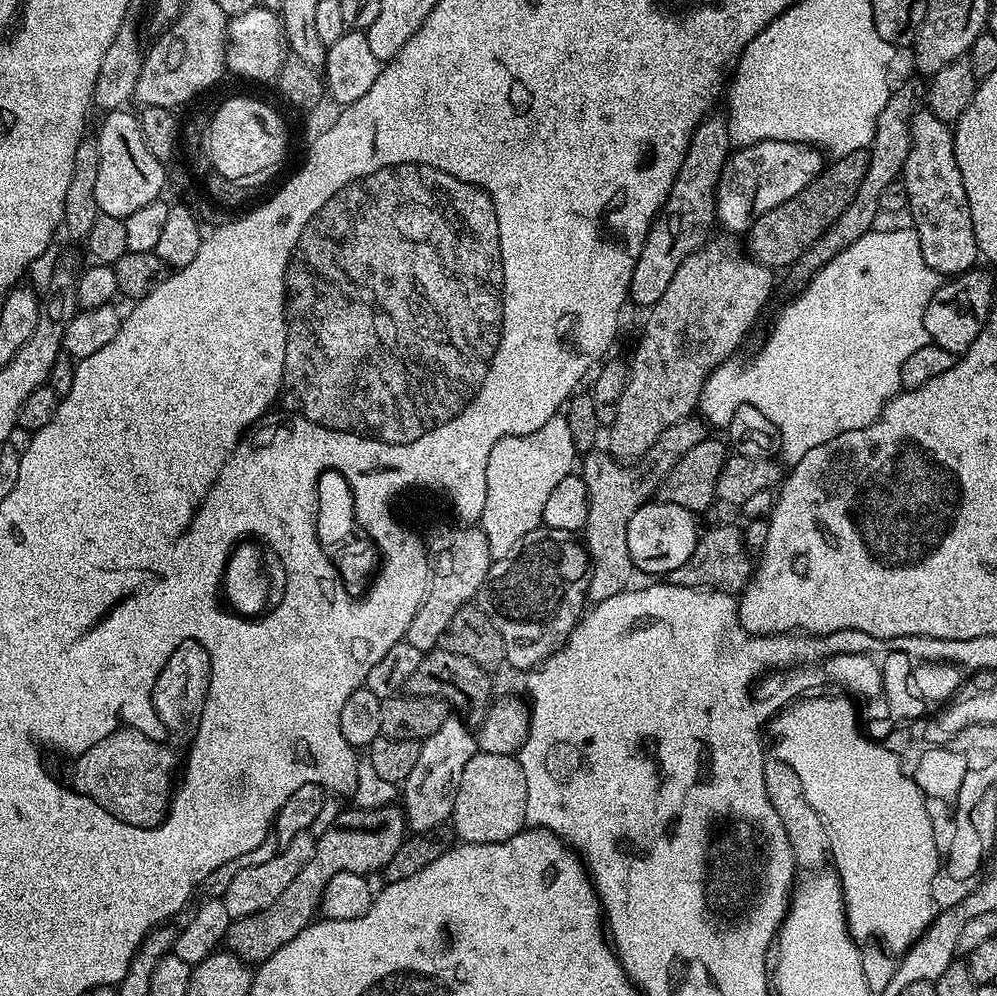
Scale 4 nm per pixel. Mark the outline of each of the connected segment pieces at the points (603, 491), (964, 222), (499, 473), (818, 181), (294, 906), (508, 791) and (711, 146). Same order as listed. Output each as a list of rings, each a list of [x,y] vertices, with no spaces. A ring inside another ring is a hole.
[[[703,419],[680,420],[665,430],[650,451],[635,462],[617,462],[607,451],[583,453],[582,475],[588,490],[588,513],[582,529],[582,543],[588,550],[590,561],[589,601],[614,598],[614,594],[625,591],[633,583],[634,565],[630,558],[630,548],[626,546],[626,530],[630,526],[630,518],[634,518],[636,511],[657,495],[660,483],[670,474],[670,470],[674,470],[676,463],[687,452],[694,450],[698,442],[706,439],[704,428],[706,424]]]
[[[927,110],[913,112],[911,126],[912,149],[906,154],[902,191],[908,195],[906,212],[912,215],[910,224],[918,234],[922,258],[944,278],[971,272],[977,267],[978,253],[966,186],[954,154],[953,129]]]
[[[557,414],[529,436],[507,436],[494,442],[494,450],[490,450],[490,458],[486,466],[486,506],[482,506],[482,514],[478,526],[486,534],[486,542],[490,542],[490,554],[493,560],[505,560],[513,555],[528,539],[530,533],[543,525],[542,510],[546,507],[546,498],[550,498],[554,486],[562,482],[562,478],[573,475],[572,463],[578,460],[578,453],[570,436],[570,426],[564,414]]]
[[[851,152],[845,156],[835,157],[806,186],[806,190],[798,190],[794,198],[786,198],[782,206],[774,206],[774,210],[766,210],[758,222],[754,222],[746,233],[746,248],[753,260],[765,264],[767,268],[791,269],[797,260],[802,258],[805,250],[831,226],[850,206],[854,194],[858,194],[858,186],[862,186],[862,178],[866,178],[868,169],[868,152]]]
[[[399,807],[351,811],[341,811],[339,823],[316,837],[314,858],[310,858],[310,862],[298,870],[298,878],[294,878],[294,882],[282,890],[278,902],[266,906],[266,910],[258,914],[243,916],[241,920],[229,923],[226,937],[228,952],[240,957],[249,966],[263,964],[270,954],[274,954],[274,950],[282,950],[290,938],[294,938],[317,919],[323,891],[334,874],[339,871],[379,873],[388,865],[390,858],[398,854],[406,838],[406,817]]]
[[[477,751],[466,764],[453,796],[455,802],[450,826],[461,843],[493,844],[508,841],[527,825],[526,774],[515,755]]]
[[[709,114],[701,120],[700,125],[694,130],[690,146],[684,152],[684,161],[674,178],[674,186],[666,198],[656,220],[652,223],[652,229],[648,232],[646,242],[642,246],[642,254],[634,266],[632,275],[632,287],[630,289],[631,303],[641,304],[644,310],[652,307],[666,294],[666,286],[670,286],[670,278],[678,274],[678,266],[686,262],[686,258],[704,247],[706,241],[713,235],[712,224],[717,223],[716,218],[716,187],[720,181],[720,175],[724,169],[724,162],[733,151],[734,145],[728,137],[728,121],[723,115]]]

